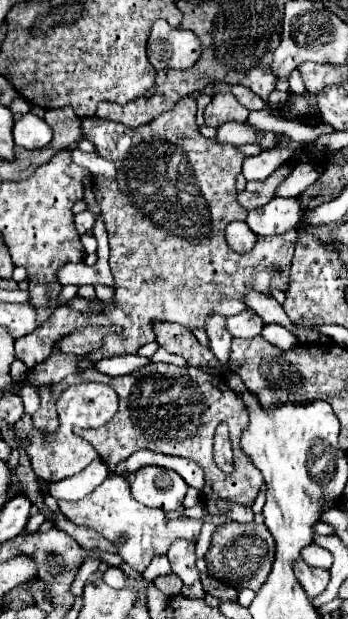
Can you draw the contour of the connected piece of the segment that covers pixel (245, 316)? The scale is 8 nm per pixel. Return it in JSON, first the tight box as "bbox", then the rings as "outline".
{"bbox":[227,310,263,338],"outline":[[[243,310],[237,316],[227,318],[227,330],[233,338],[255,338],[263,330],[263,320],[253,310]]]}

